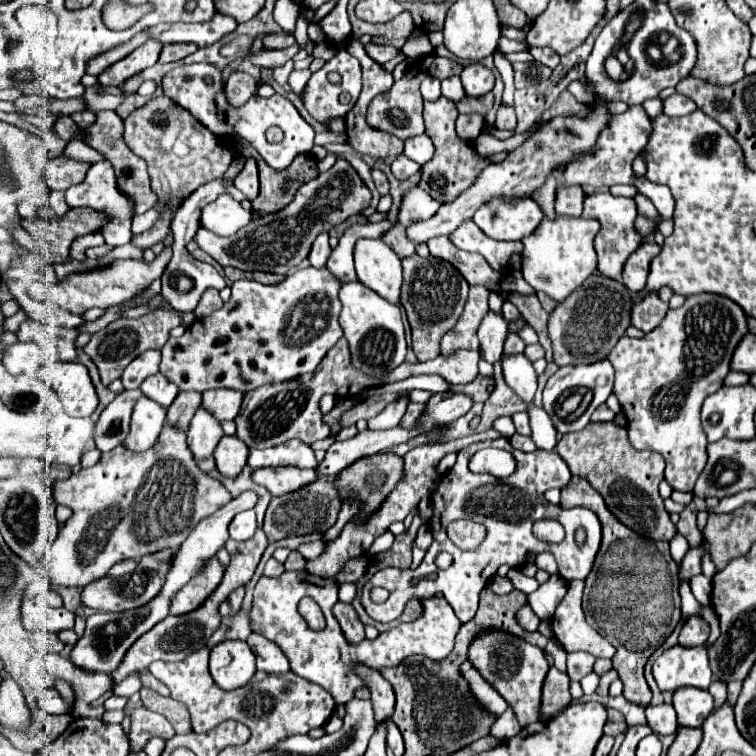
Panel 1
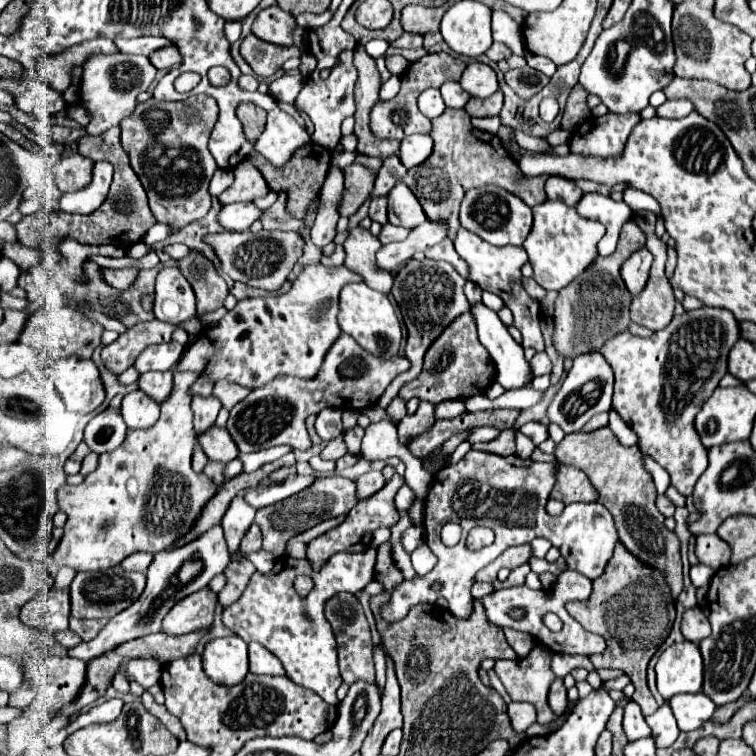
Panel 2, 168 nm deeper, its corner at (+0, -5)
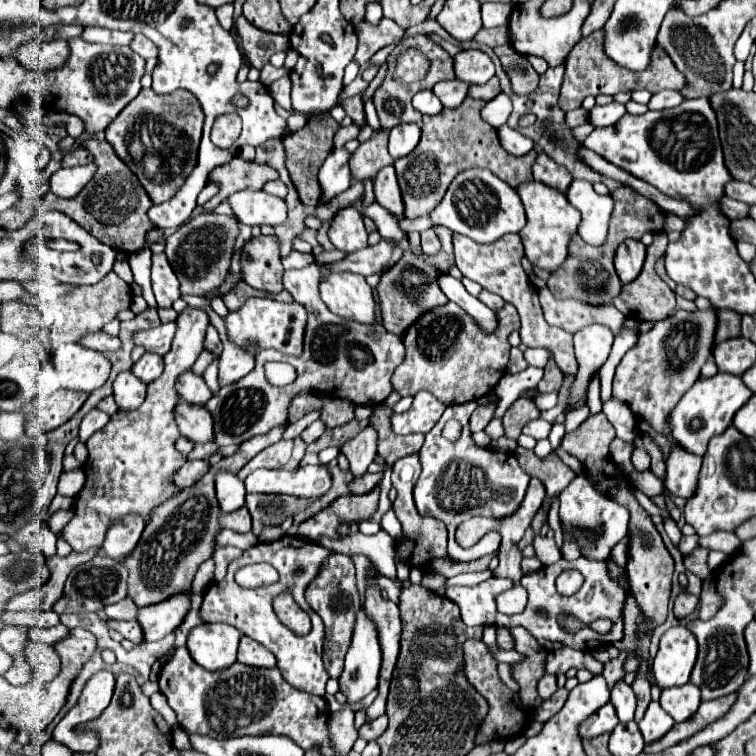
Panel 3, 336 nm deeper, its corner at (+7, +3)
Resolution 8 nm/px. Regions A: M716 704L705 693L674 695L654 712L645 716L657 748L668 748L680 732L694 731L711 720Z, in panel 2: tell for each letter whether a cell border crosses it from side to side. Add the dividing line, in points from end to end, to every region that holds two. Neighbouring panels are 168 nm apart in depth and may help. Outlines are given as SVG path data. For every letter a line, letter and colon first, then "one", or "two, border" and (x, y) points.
A: two, border (668, 701), (673, 716), (680, 731)

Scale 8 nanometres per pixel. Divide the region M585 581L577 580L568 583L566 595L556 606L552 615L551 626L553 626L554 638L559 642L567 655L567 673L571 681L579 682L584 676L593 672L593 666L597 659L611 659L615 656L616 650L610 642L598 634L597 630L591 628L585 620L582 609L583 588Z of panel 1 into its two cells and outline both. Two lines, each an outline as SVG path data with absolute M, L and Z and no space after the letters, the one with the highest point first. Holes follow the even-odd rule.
M583 580L568 583L566 595L552 615L554 638L568 653L583 651L596 659L611 659L616 654L614 646L585 620L582 609L584 585Z
M583 651L568 653L567 657L568 677L574 682L579 682L584 676L593 672L597 660L594 655Z

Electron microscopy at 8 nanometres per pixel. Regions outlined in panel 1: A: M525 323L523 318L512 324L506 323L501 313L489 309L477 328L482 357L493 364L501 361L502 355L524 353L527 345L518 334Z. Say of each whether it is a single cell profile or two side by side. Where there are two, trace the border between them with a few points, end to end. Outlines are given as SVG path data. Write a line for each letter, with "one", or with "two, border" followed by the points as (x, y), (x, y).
A: two, border (510, 324), (507, 327), (507, 334), (503, 341), (503, 354)

